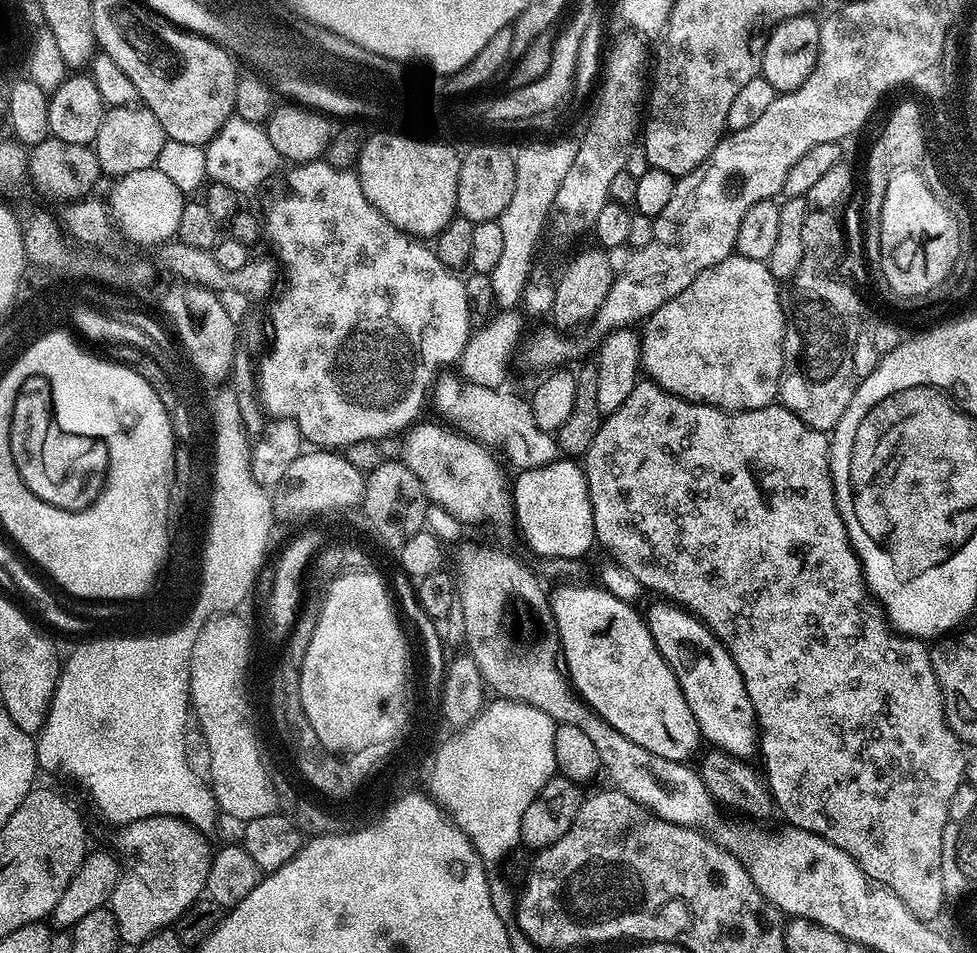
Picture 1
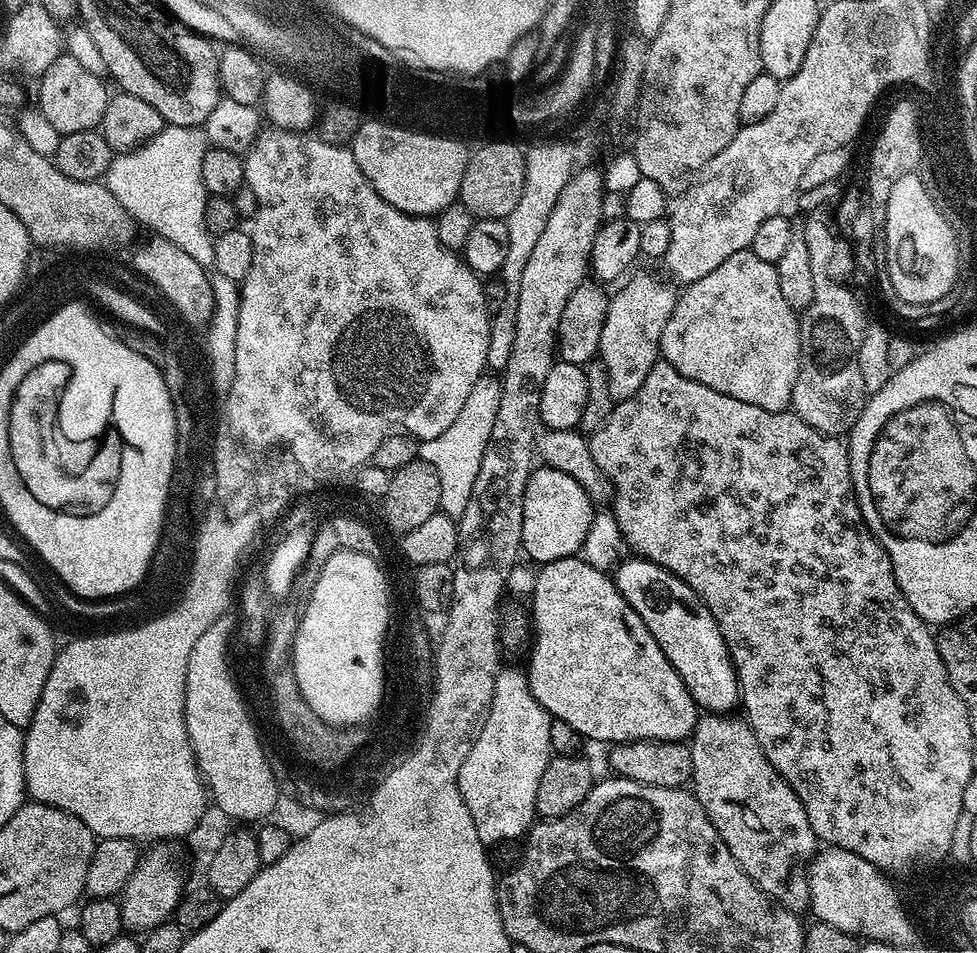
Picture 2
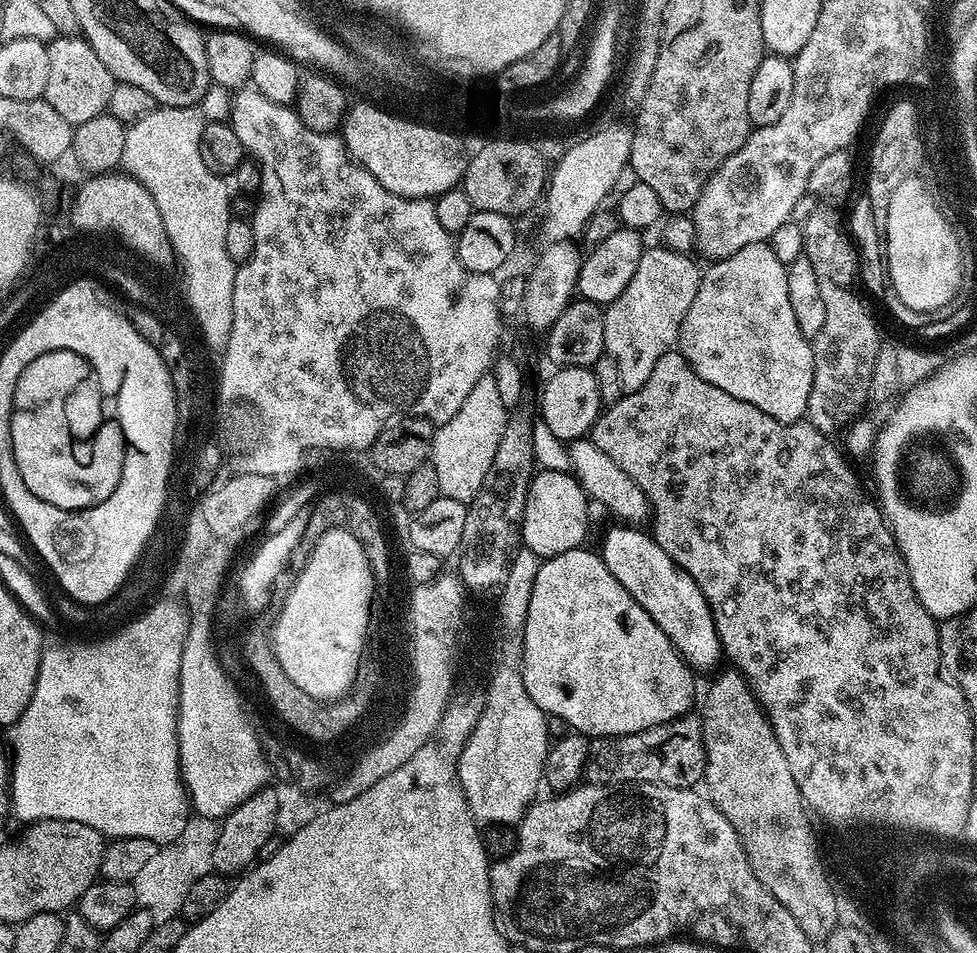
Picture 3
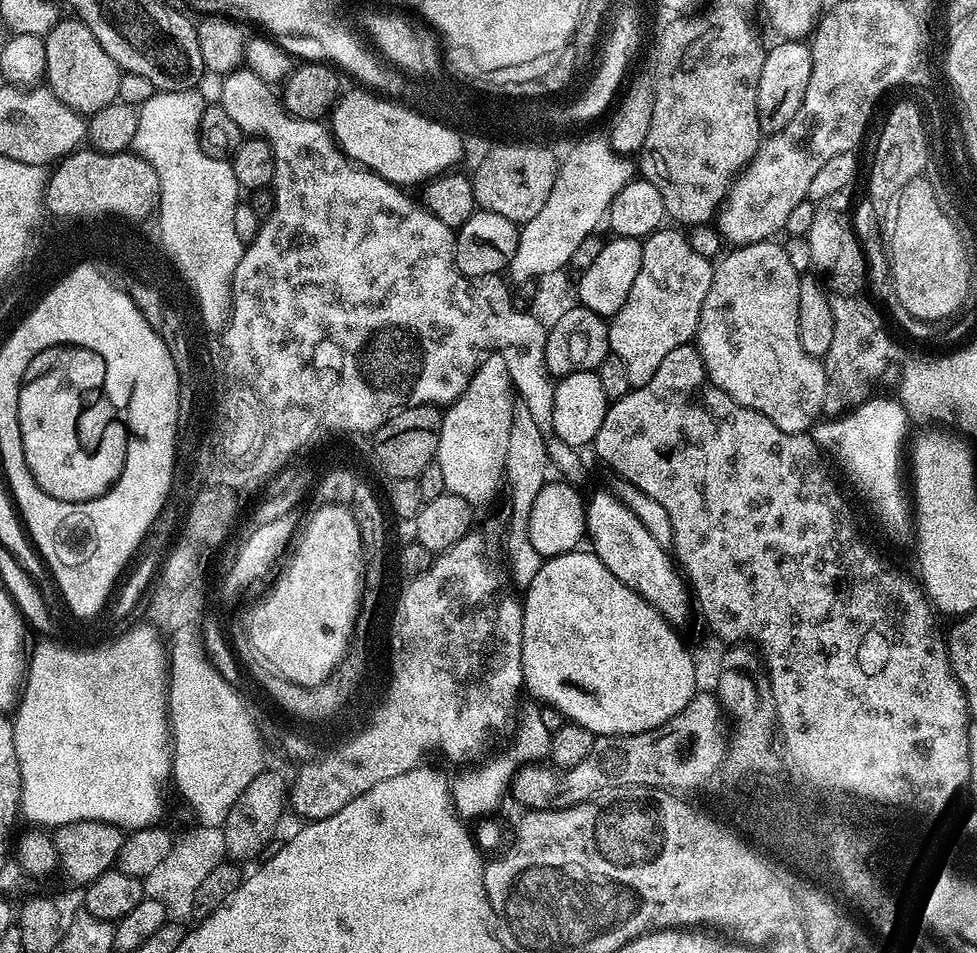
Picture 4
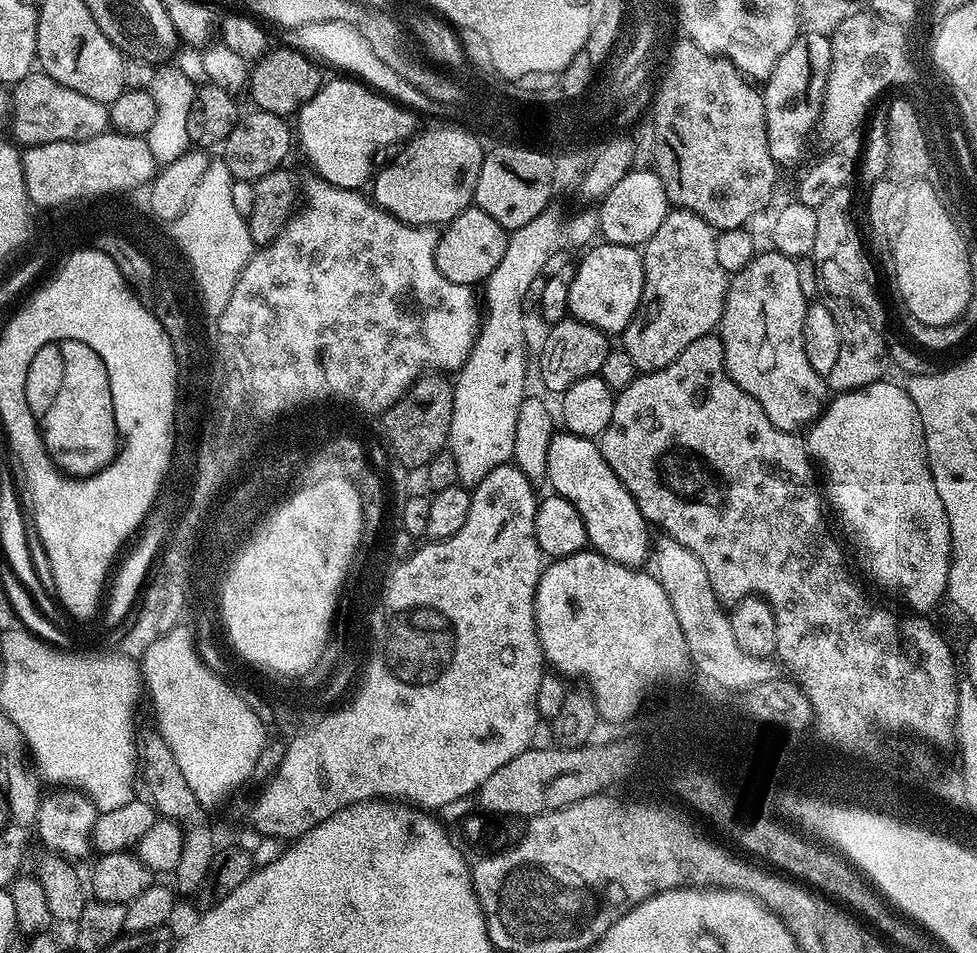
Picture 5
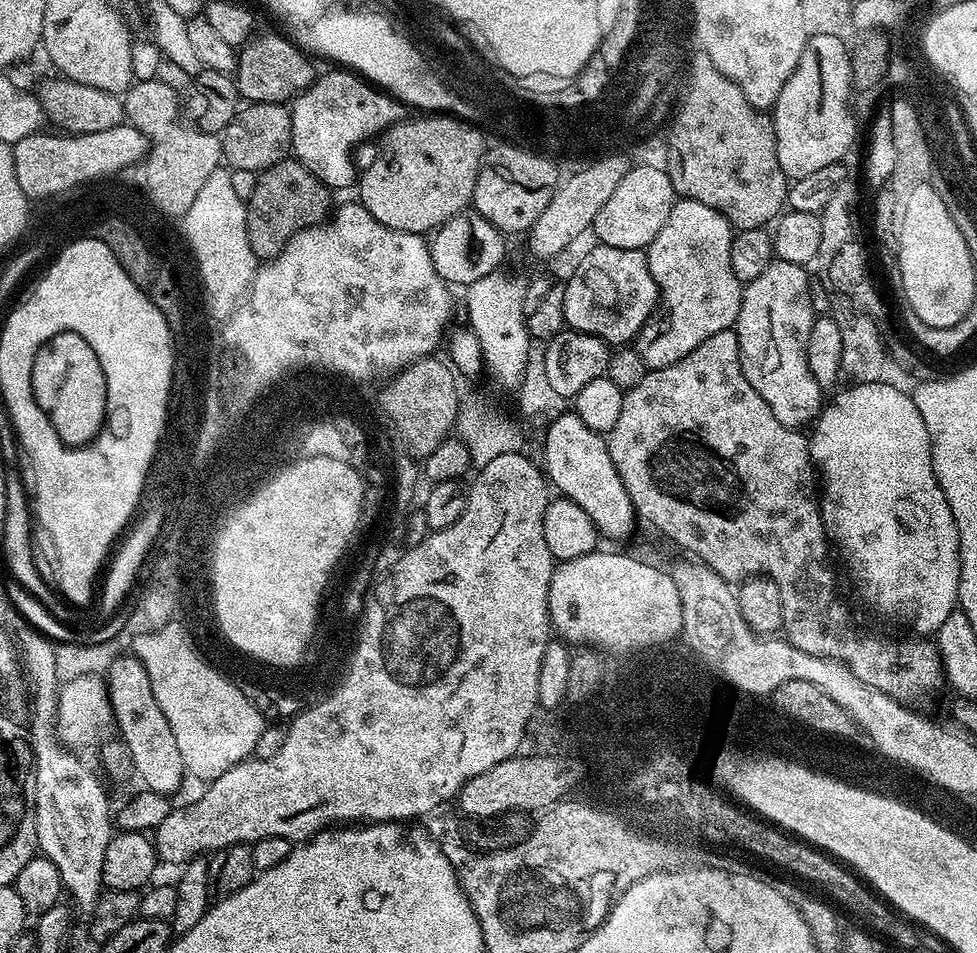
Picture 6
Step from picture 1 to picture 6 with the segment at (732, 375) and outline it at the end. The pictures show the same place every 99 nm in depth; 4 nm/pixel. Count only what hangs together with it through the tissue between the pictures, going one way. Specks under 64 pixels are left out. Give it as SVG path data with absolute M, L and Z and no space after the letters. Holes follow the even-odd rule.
M773 259L772 263L766 266L766 270L758 274L758 278L743 285L740 309L734 325L740 347L740 365L742 374L746 374L746 382L750 382L750 386L754 386L758 394L762 394L766 406L774 410L774 418L778 418L782 426L797 430L807 429L822 411L822 389L818 382L814 382L814 374L810 374L810 366L806 362L806 342L810 338L810 326L814 319L810 304L808 271L805 265Z

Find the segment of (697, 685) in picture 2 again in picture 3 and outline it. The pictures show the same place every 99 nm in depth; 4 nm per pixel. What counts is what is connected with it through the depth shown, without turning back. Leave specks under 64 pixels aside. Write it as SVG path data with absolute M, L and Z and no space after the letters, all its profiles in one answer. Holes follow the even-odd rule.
M616 526L604 536L602 555L604 565L626 586L628 593L658 622L662 634L670 638L670 642L680 651L688 667L693 670L712 668L722 660L722 649L718 630L714 626L714 618L702 590L698 590L698 582L686 574L658 546L658 542L647 531L636 526Z

